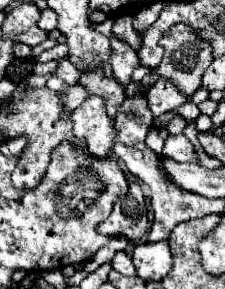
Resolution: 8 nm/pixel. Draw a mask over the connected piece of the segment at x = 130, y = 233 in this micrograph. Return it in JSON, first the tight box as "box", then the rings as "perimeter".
{"box":[98,184,148,240],"perimeter":[[[132,184],[128,196],[114,204],[112,214],[98,226],[102,234],[122,234],[128,240],[142,240],[148,230],[146,218],[146,198],[138,184]]]}

